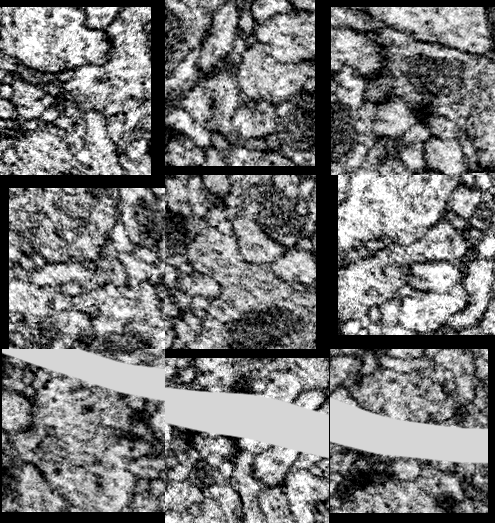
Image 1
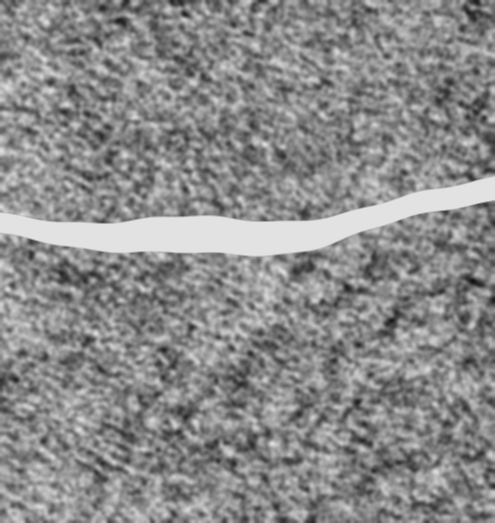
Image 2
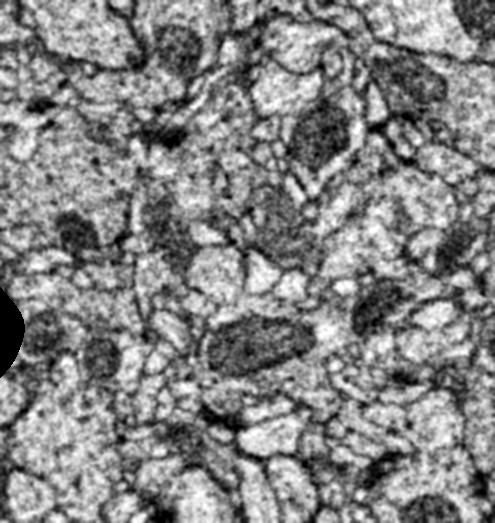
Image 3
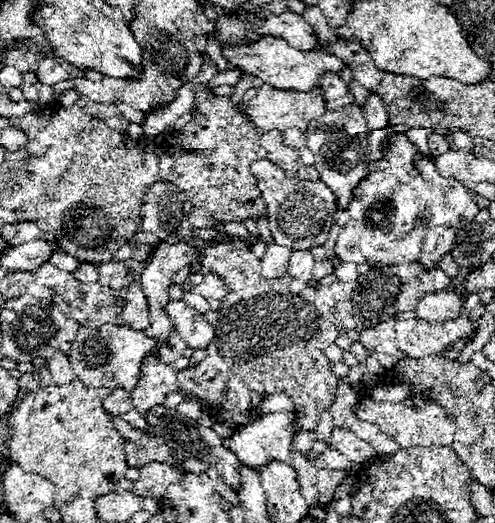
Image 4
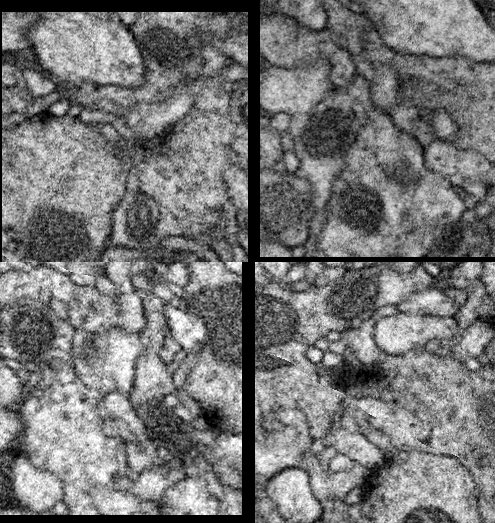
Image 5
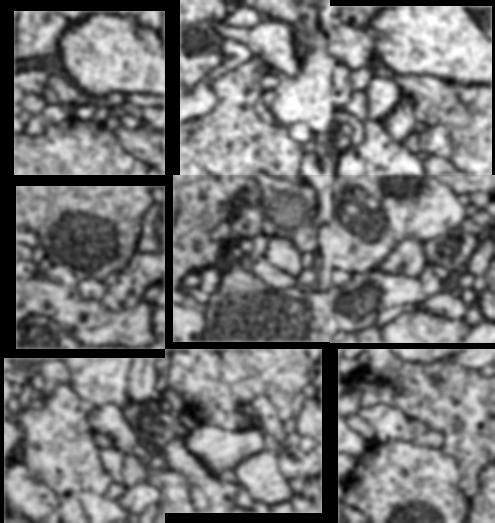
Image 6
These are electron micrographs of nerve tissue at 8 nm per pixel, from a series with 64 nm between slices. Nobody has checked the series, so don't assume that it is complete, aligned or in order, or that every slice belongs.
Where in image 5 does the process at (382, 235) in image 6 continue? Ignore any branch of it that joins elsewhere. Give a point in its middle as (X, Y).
(385, 191)

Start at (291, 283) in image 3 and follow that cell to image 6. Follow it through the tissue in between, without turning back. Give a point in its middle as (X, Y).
(282, 253)

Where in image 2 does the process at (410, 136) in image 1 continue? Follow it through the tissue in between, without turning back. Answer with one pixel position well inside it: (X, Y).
(437, 114)

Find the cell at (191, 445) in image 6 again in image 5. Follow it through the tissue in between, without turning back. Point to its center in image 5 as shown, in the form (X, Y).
(259, 461)

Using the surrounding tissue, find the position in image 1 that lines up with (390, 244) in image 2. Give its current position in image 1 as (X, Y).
(394, 209)

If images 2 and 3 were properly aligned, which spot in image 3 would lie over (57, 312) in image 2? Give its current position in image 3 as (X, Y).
(82, 290)

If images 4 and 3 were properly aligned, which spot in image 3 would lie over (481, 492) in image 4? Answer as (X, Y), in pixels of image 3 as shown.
(491, 492)

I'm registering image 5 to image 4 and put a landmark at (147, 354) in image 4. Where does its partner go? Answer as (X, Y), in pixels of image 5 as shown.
(144, 354)

